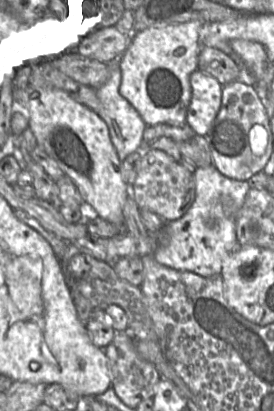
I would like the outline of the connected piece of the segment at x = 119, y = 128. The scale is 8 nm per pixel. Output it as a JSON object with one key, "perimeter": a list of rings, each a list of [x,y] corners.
{"perimeter":[[[119,58],[108,65],[106,82],[96,89],[100,101],[96,113],[105,121],[120,161],[144,147],[143,133],[147,124],[135,108],[119,93],[121,70]]]}

